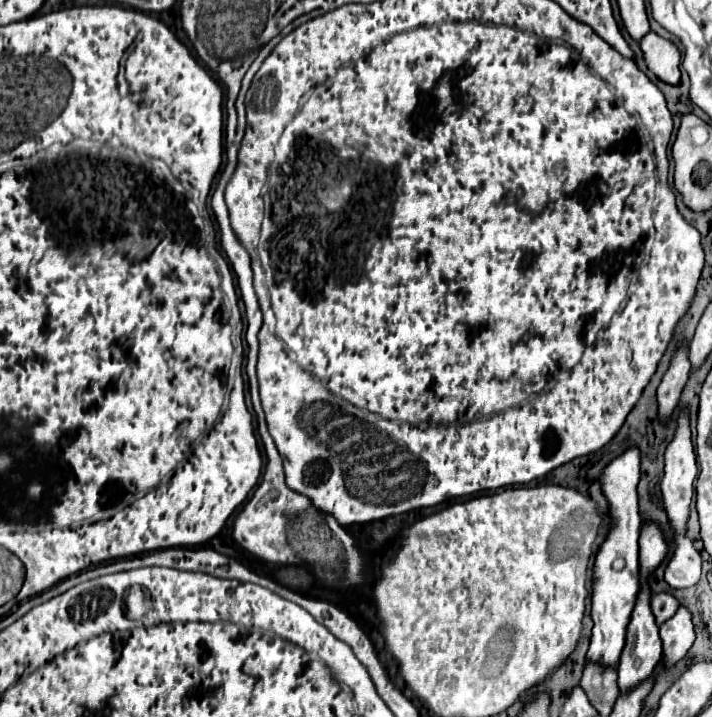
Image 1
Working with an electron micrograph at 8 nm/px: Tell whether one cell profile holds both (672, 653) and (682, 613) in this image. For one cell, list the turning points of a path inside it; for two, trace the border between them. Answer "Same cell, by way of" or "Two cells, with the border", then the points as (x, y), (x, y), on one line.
Same cell, by way of (675, 652)

